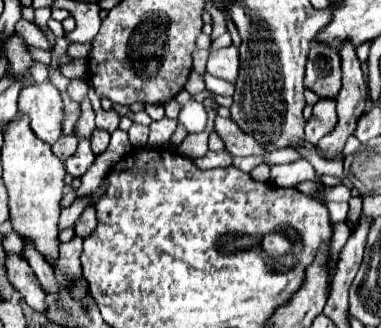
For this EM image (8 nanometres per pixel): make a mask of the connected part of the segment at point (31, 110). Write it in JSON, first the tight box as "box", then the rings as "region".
{"box":[19,83,63,145],"region":[[[47,83],[33,85],[19,95],[19,113],[27,113],[31,119],[31,129],[39,139],[53,145],[63,135],[63,99],[61,91]]]}

